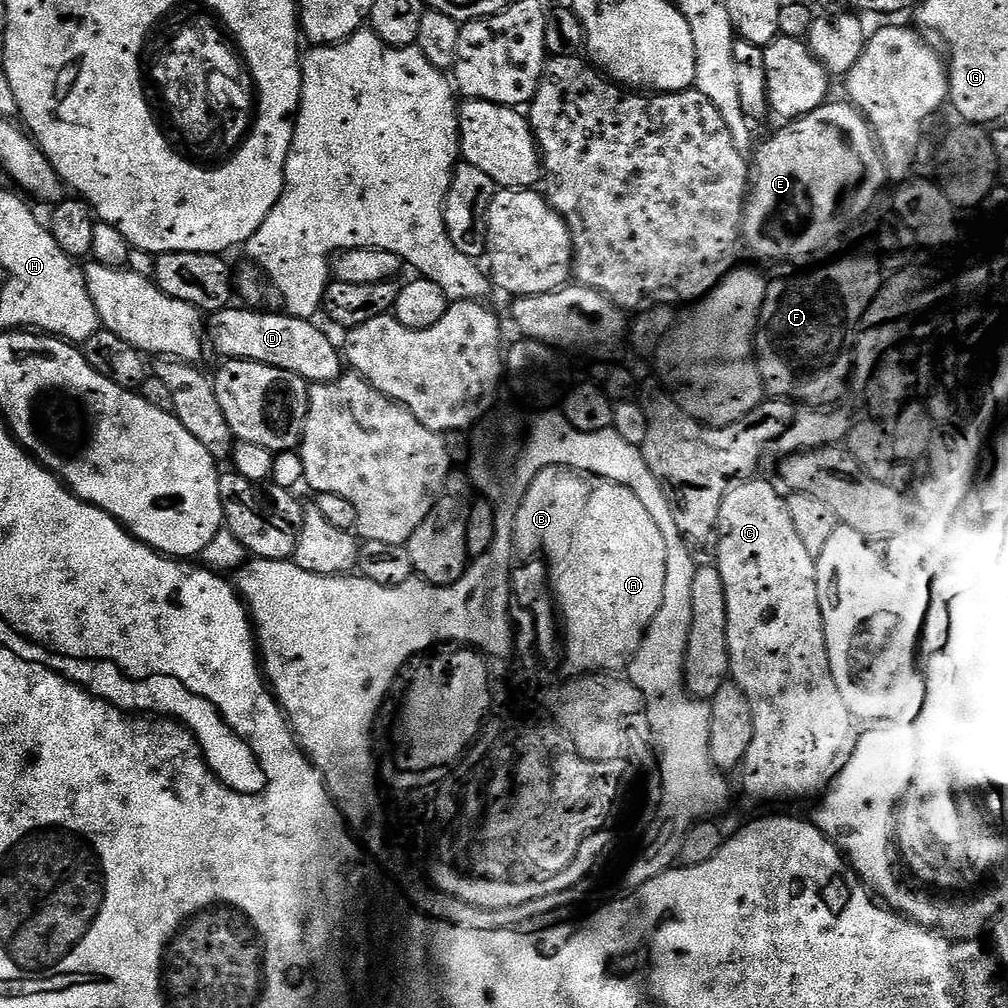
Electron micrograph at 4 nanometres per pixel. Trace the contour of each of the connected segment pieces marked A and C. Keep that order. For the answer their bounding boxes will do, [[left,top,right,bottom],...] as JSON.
[[556,482,666,674],[715,478,862,800]]

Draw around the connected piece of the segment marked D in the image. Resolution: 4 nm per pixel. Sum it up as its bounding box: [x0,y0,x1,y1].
[206,306,342,382]

